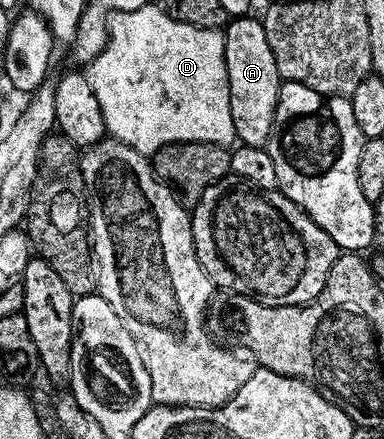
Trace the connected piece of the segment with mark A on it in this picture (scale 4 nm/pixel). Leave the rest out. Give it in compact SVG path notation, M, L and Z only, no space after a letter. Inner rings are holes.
M238 17L225 26L226 74L230 88L230 110L235 138L241 144L265 146L270 140L278 92L282 81L278 75L268 35L264 35L261 20L255 17Z

